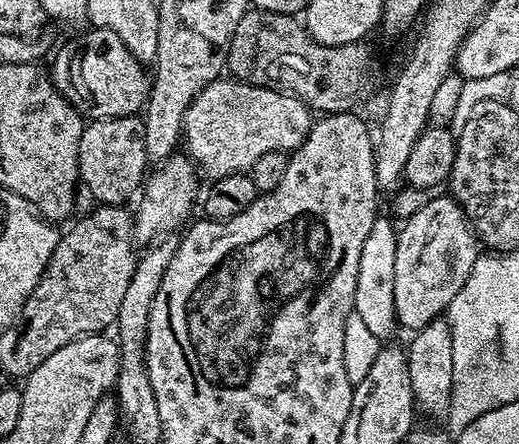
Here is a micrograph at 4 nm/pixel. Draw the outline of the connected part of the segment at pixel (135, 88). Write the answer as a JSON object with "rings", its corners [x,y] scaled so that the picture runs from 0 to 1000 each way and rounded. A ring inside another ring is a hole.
{"rings":[[[175,61],[168,74],[160,108],[129,106],[108,119],[106,144],[94,151],[108,196],[170,270],[268,259],[291,205],[293,171],[285,153],[241,110],[241,92],[225,74],[193,61]]]}

